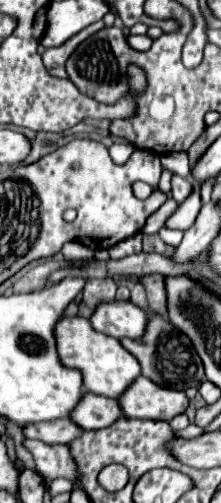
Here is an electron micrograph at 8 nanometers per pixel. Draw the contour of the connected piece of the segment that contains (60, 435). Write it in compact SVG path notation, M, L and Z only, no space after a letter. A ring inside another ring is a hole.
M58 420L56 424L34 424L32 428L24 428L26 438L36 438L46 444L70 444L72 440L82 436L82 428L74 420Z

